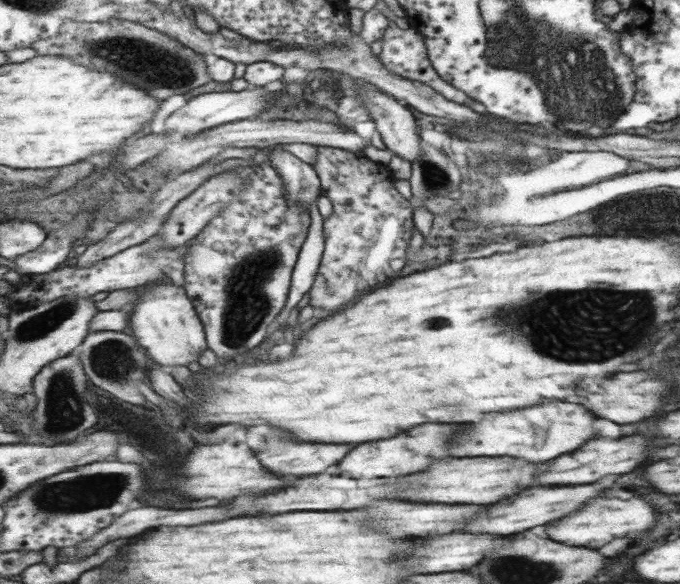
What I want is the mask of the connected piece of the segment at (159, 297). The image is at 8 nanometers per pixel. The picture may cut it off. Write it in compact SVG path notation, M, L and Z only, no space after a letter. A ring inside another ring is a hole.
M157 283L160 286L142 289L142 298L131 311L131 328L133 334L144 348L148 348L150 356L160 364L170 366L190 366L190 362L198 362L202 354L208 350L209 340L206 338L205 324L198 316L194 301L190 298L186 286L174 286L174 283Z

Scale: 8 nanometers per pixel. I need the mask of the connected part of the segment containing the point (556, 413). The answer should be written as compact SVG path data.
M548 402L542 406L534 408L524 408L524 410L514 410L514 412L494 412L490 416L484 416L482 422L476 424L466 424L466 430L460 432L460 444L456 436L456 444L450 446L450 456L464 458L464 456L514 456L514 458L524 458L528 462L548 462L552 458L558 458L562 454L578 450L582 444L586 444L594 434L592 422L596 416L588 410L582 408L582 404L570 404L570 402Z

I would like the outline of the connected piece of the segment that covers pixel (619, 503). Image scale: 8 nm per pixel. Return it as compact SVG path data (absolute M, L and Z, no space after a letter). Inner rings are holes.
M594 498L584 510L578 510L570 516L564 516L552 524L548 524L548 536L552 540L564 542L564 544L574 544L574 546L588 546L588 548L602 548L614 538L622 536L638 536L652 528L656 524L658 512L650 502L644 498L630 498L630 500L620 500L620 498Z

